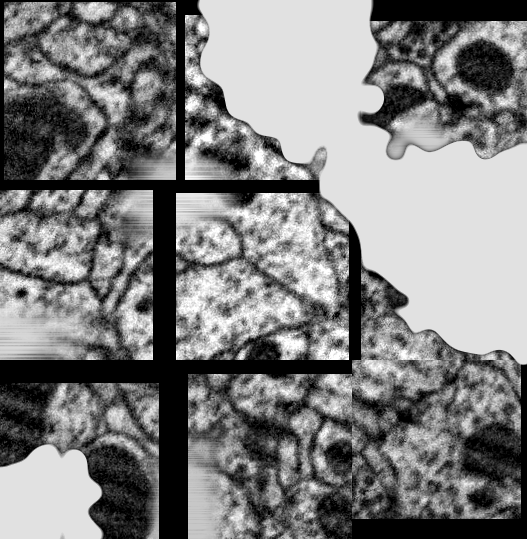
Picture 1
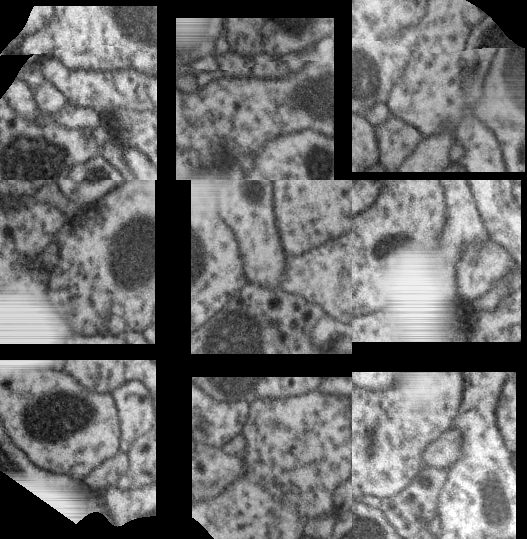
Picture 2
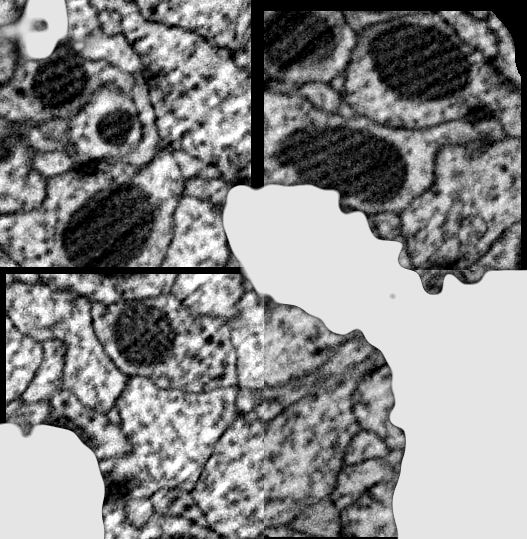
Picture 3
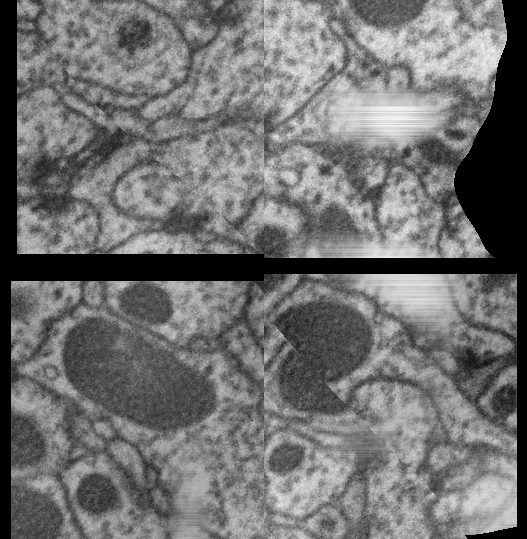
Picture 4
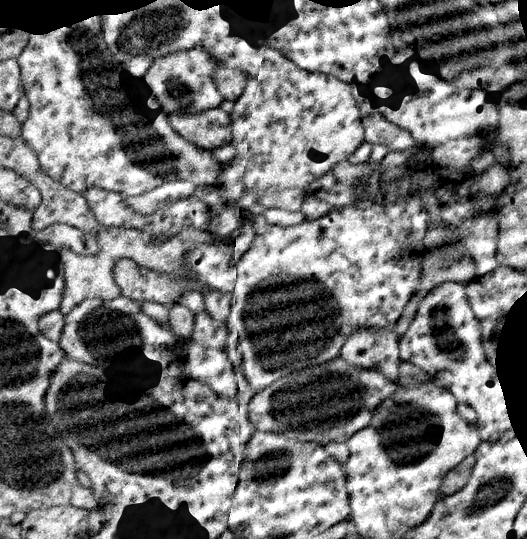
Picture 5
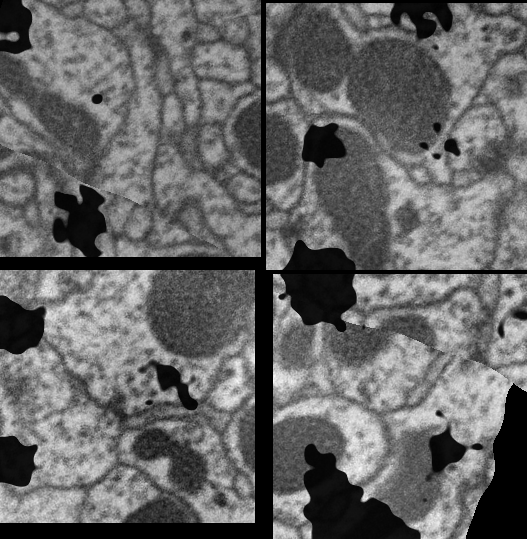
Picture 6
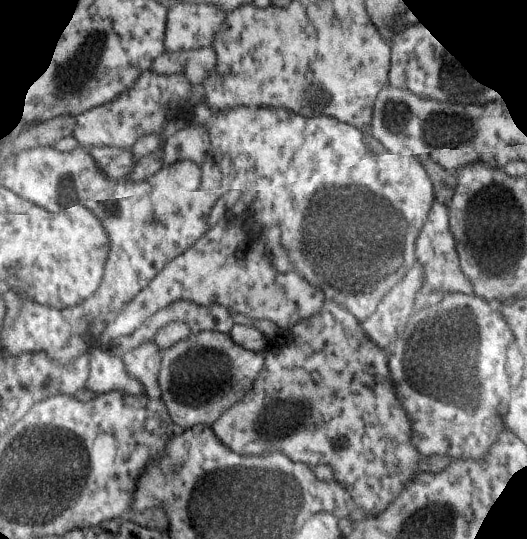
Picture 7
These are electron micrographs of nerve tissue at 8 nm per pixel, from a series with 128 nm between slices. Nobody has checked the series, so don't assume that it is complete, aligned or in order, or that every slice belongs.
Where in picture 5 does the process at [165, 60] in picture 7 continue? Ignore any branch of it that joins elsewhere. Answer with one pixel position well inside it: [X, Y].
[376, 131]

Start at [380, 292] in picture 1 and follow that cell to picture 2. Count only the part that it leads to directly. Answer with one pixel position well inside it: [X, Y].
[258, 332]

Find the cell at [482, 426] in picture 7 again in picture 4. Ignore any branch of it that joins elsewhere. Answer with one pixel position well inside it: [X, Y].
[300, 476]

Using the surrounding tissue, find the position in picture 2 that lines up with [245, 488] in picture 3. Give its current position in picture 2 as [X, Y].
[369, 445]

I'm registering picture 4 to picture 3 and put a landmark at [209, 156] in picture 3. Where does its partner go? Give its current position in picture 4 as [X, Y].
[240, 407]

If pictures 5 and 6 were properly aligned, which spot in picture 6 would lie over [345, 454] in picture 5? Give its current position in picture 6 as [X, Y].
[337, 399]

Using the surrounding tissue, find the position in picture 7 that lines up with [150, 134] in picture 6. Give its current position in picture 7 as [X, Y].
[140, 282]

